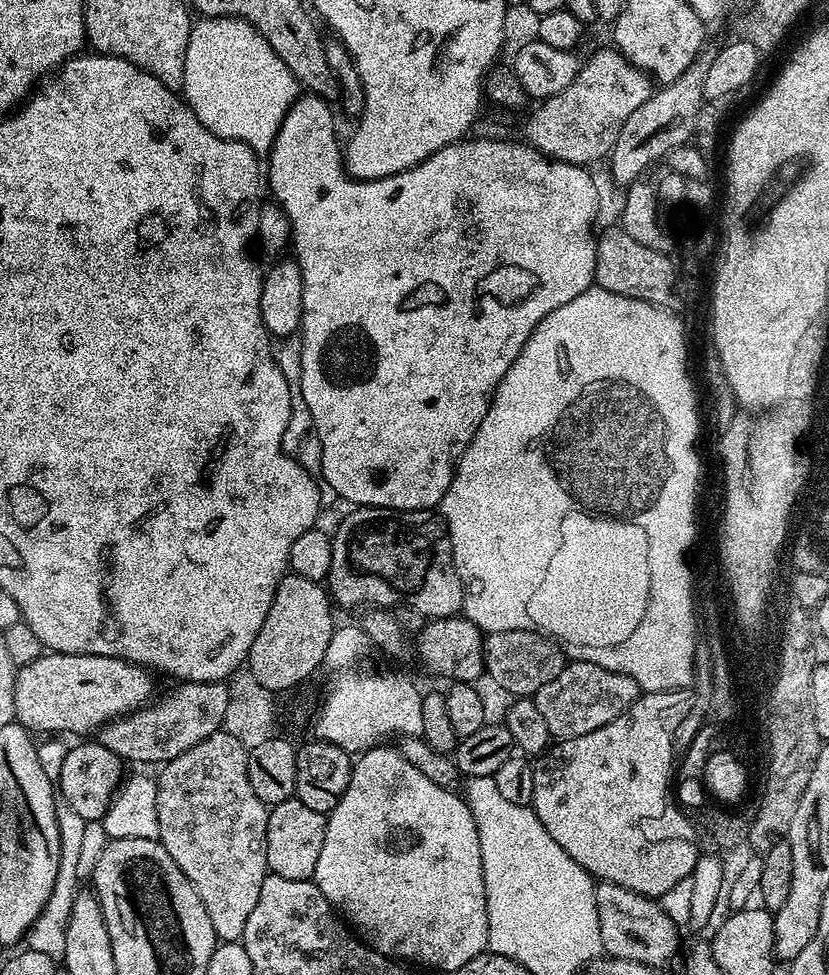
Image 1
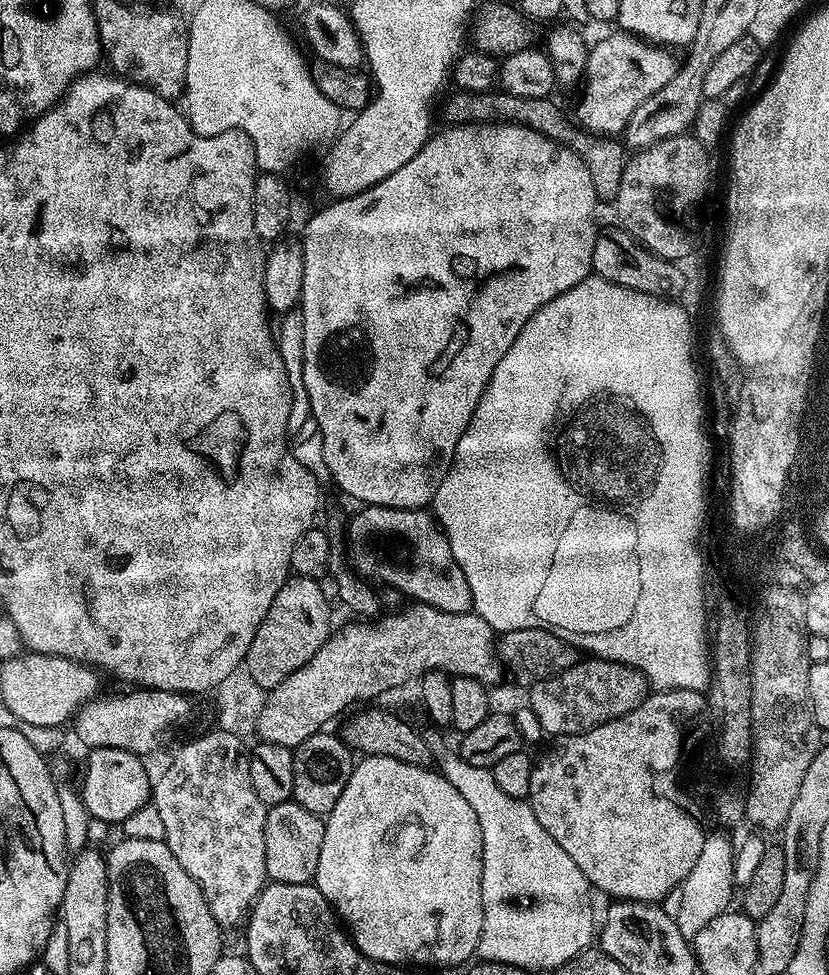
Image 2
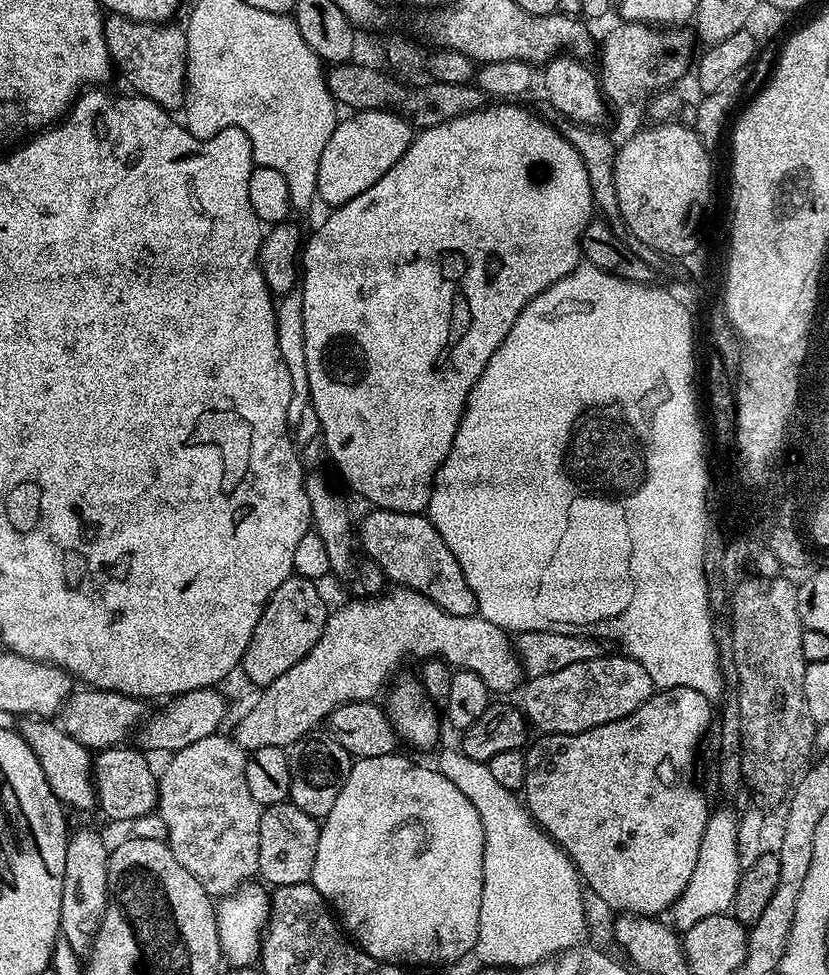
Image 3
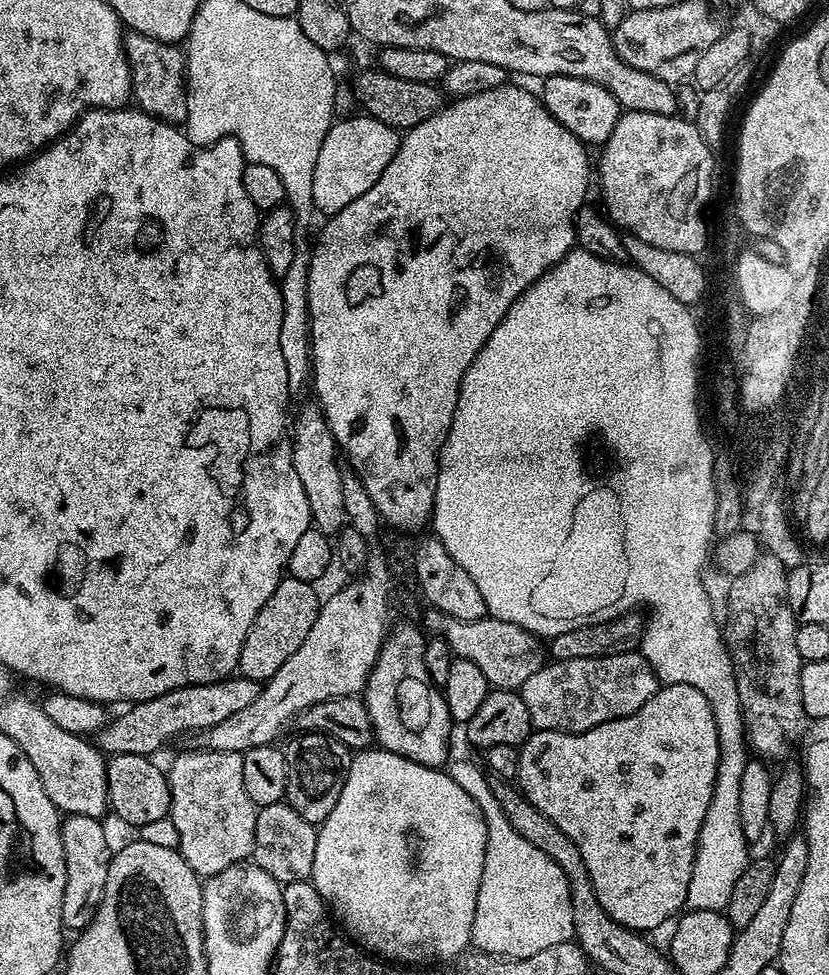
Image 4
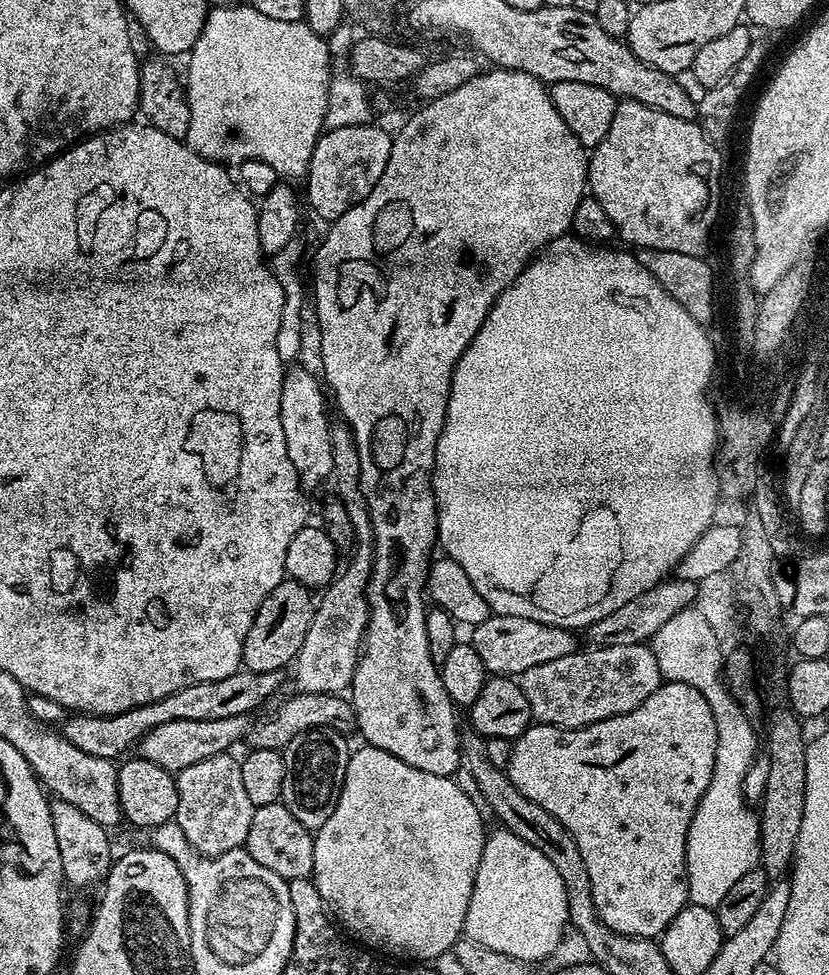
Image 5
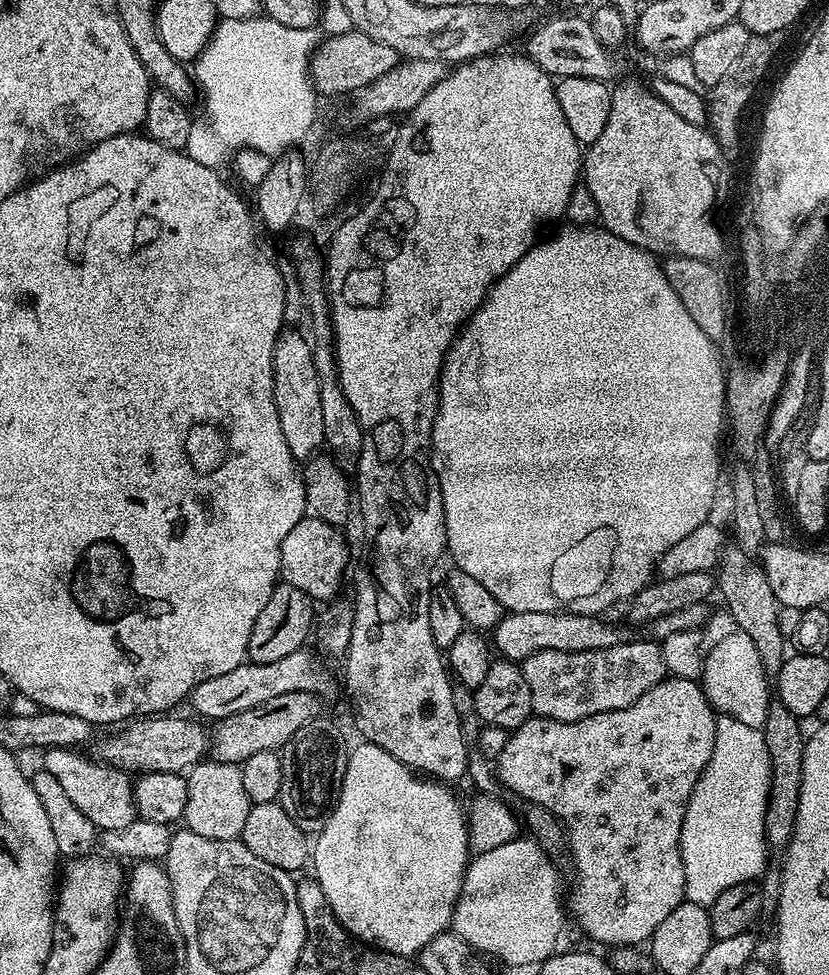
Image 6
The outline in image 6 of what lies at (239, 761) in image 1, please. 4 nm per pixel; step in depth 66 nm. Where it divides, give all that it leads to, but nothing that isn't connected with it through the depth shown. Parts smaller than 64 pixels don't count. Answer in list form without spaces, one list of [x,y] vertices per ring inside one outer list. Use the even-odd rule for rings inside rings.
[[[211,758],[195,764],[187,773],[188,797],[183,823],[194,834],[211,840],[235,840],[246,826],[246,814],[253,803],[242,786],[242,770],[239,764],[227,764]]]

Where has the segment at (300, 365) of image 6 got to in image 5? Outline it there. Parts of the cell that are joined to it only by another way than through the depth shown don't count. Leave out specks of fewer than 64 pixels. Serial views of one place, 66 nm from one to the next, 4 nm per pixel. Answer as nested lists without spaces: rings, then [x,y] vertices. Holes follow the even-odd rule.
[[[292,366],[285,371],[282,382],[282,434],[286,434],[286,454],[298,470],[300,487],[305,490],[320,488],[329,483],[334,461],[330,454],[330,404],[321,381],[304,368]]]

